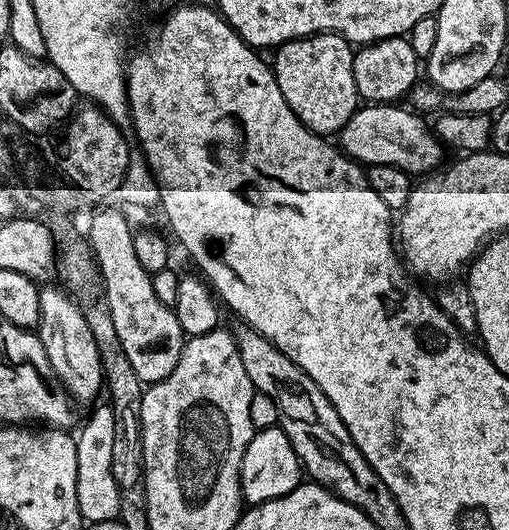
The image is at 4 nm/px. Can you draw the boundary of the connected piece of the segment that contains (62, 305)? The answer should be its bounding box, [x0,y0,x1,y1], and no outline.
[36,286,104,404]

